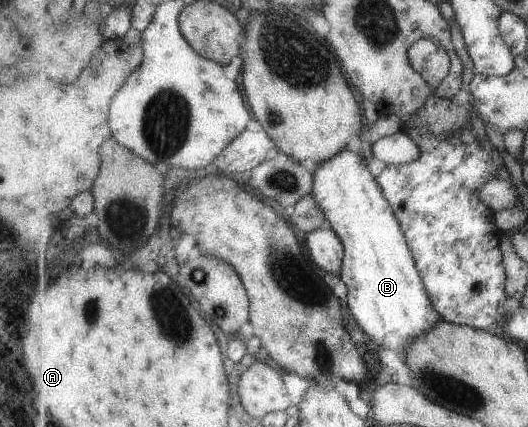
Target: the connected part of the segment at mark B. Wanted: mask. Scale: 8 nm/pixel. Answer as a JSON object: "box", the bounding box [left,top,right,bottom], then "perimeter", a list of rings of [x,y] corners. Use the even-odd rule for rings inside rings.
{"box":[313,149,444,361],"perimeter":[[[345,149],[343,153],[317,166],[314,171],[313,194],[325,211],[329,227],[337,232],[344,243],[345,259],[339,277],[348,288],[346,304],[354,319],[373,343],[379,347],[389,347],[404,361],[411,343],[417,341],[417,337],[423,337],[435,325],[443,323],[444,317],[441,317],[429,297],[400,219],[395,215],[380,183],[358,154]]]}

